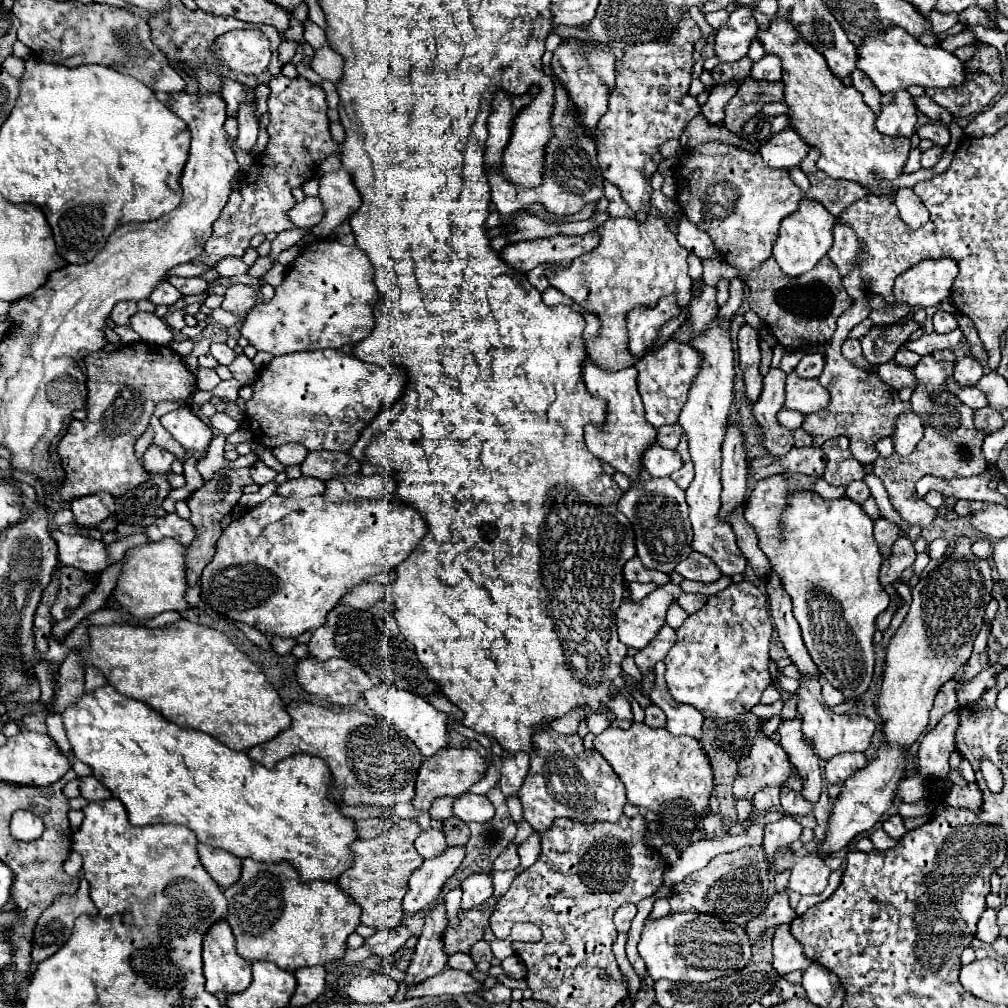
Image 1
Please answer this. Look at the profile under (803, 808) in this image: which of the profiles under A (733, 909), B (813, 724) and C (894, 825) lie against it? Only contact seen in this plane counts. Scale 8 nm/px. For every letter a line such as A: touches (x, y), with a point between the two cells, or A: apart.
A: apart
B: apart
C: apart

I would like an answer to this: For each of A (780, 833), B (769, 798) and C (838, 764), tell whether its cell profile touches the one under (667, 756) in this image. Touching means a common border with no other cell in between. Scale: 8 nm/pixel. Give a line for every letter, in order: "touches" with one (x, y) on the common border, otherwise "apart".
A: apart
B: apart
C: apart

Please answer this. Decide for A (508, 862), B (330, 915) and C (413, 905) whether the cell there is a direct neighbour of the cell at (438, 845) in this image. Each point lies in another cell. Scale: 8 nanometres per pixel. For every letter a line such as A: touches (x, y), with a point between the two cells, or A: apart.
A: apart
B: apart
C: touches (437, 855)

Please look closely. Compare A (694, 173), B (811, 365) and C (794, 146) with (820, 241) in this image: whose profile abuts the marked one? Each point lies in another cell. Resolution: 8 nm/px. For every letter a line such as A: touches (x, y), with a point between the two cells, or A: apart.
A: touches (779, 224)
B: apart
C: apart

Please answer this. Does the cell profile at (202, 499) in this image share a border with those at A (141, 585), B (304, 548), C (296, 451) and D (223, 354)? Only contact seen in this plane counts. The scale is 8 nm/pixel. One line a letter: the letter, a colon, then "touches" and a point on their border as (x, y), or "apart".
A: touches (187, 567)
B: touches (213, 554)
C: apart
D: apart

